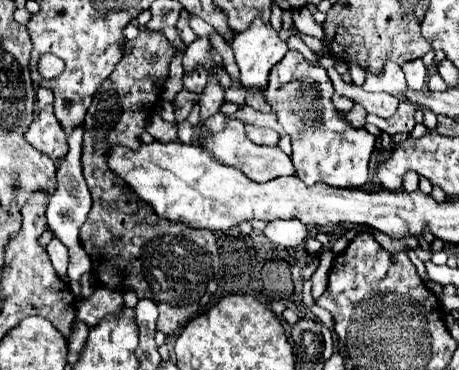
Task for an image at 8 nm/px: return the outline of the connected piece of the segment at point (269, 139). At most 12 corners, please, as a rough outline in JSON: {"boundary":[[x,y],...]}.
{"boundary":[[246,124],[246,136],[254,144],[276,146],[278,134],[270,128]]}

